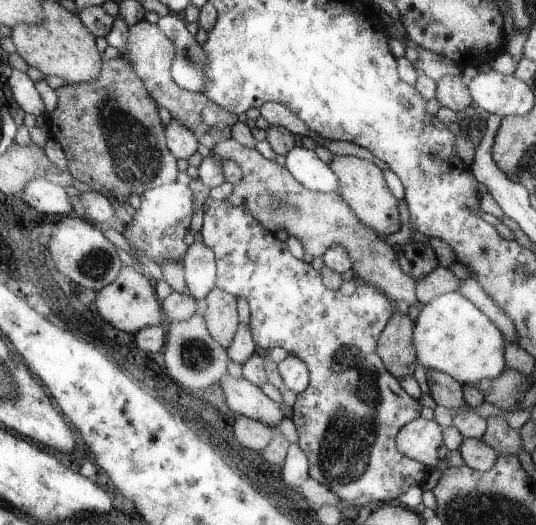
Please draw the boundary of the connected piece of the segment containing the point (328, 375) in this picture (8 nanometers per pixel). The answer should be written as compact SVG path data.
M208 198L204 202L204 226L202 227L203 243L212 249L215 255L217 265L217 275L215 287L234 295L234 297L245 298L250 305L250 333L254 342L258 347L272 349L281 347L290 355L296 355L298 359L304 361L309 369L309 387L303 393L296 395L296 403L294 403L294 411L292 421L296 425L298 431L297 445L306 453L309 463L309 473L316 481L328 485L341 500L341 505L353 504L357 507L362 507L371 501L385 501L385 499L397 498L401 493L404 493L408 487L413 485L420 486L423 481L426 481L428 468L417 460L408 459L408 456L402 455L397 448L398 431L402 430L410 421L421 417L423 406L412 399L404 389L400 386L399 381L385 368L384 361L380 361L380 356L376 355L376 341L381 337L385 328L389 325L390 319L396 312L392 307L392 303L388 301L388 296L382 291L378 291L376 287L368 285L362 281L358 282L355 293L350 297L342 295L339 290L328 289L322 281L321 271L316 271L310 263L306 263L302 259L296 259L288 250L288 245L284 241L280 241L275 233L266 231L257 219L246 207L242 205L234 205L230 201L219 201Z

